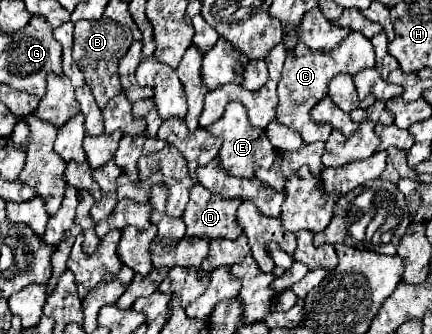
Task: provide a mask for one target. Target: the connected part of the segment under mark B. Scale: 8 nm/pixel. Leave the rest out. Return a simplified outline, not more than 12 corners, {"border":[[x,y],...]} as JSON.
{"border":[[110,18],[74,24],[74,60],[100,108],[122,92],[132,30]]}

